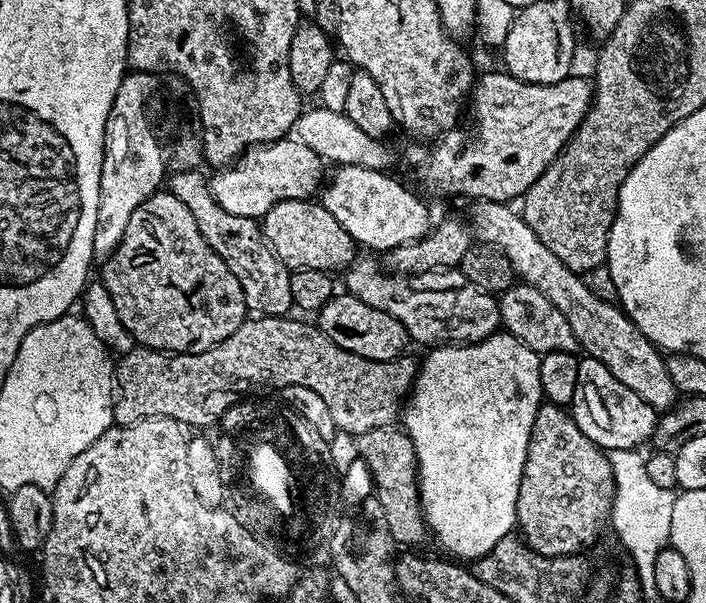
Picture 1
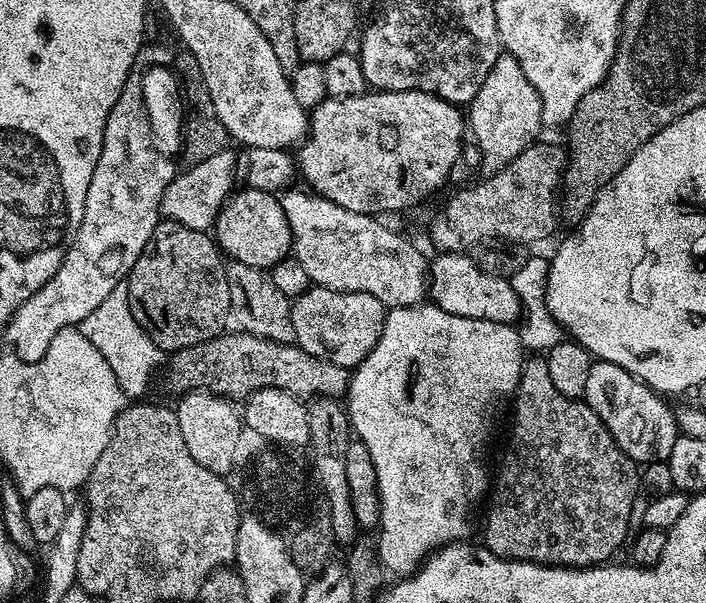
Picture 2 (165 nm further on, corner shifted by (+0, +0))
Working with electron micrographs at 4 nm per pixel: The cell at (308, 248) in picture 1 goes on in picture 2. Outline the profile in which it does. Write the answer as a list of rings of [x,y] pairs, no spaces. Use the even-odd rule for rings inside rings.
[[[247,186],[241,189],[241,192],[240,189],[233,191],[216,216],[216,247],[229,261],[271,270],[279,260],[289,259],[292,250],[292,231],[286,222],[286,214],[273,193]]]

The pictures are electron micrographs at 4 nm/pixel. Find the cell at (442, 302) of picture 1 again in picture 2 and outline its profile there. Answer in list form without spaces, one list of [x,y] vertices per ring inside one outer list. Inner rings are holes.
[[[285,191],[279,197],[279,202],[292,231],[291,255],[298,262],[302,262],[302,270],[306,270],[313,285],[339,292],[374,294],[374,298],[378,298],[378,302],[382,302],[388,310],[411,308],[413,304],[421,303],[429,295],[430,284],[426,279],[430,272],[429,261],[424,261],[423,254],[406,237],[399,236],[394,229],[387,228],[384,224],[379,224],[381,221],[377,217],[346,210],[322,196],[309,194],[307,191],[296,191]]]

